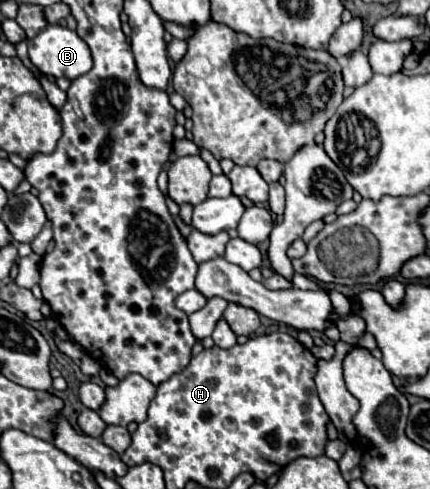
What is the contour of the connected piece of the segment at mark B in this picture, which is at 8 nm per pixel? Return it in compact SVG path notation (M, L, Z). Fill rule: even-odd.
M48 25L40 35L28 39L30 61L46 75L78 79L92 69L88 45L76 31L60 25Z

